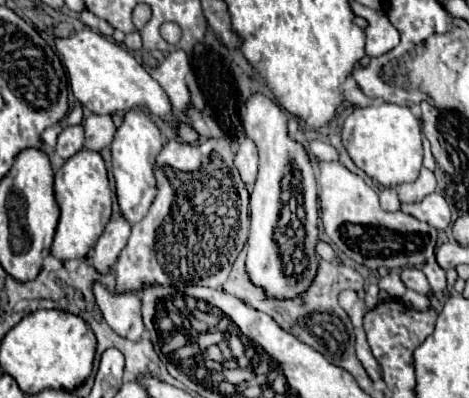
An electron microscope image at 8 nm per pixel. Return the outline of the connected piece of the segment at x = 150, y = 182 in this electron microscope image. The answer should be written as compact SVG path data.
M131 109L127 111L123 125L117 129L113 145L111 145L111 157L113 157L113 177L115 177L115 187L117 187L117 201L121 207L123 217L133 225L145 217L149 211L155 195L157 195L157 185L155 185L155 157L159 155L163 147L161 133L157 125L141 111Z

